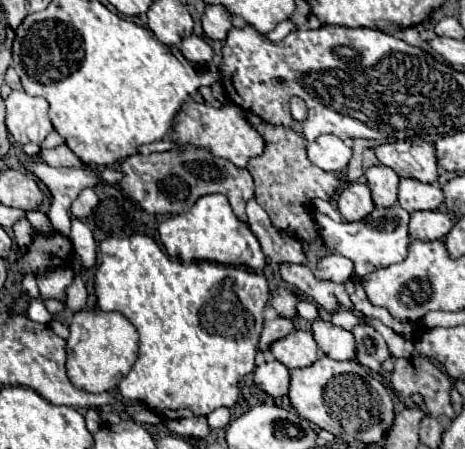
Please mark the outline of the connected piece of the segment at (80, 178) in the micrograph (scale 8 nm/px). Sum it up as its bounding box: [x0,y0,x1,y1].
[28,162,124,236]

